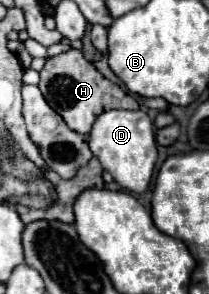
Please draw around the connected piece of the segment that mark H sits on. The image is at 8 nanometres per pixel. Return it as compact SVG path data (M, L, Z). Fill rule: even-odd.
M69 49L61 55L47 59L47 63L41 71L39 89L45 97L45 101L49 103L49 107L53 111L57 111L65 119L65 123L77 133L89 133L97 115L101 115L103 111L139 109L137 99L131 93L123 91L117 83L111 83L109 79L105 79L95 69L95 65L83 57L83 53L79 49Z

